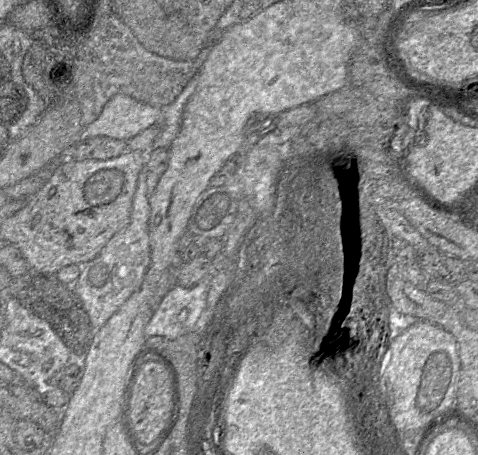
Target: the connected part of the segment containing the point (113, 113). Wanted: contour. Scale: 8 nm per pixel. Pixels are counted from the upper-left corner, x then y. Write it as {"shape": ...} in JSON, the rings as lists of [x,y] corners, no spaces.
{"shape":[[[116,94],[104,105],[99,117],[83,127],[82,139],[109,137],[128,141],[160,122],[161,113],[160,107],[139,102],[125,94]]]}

